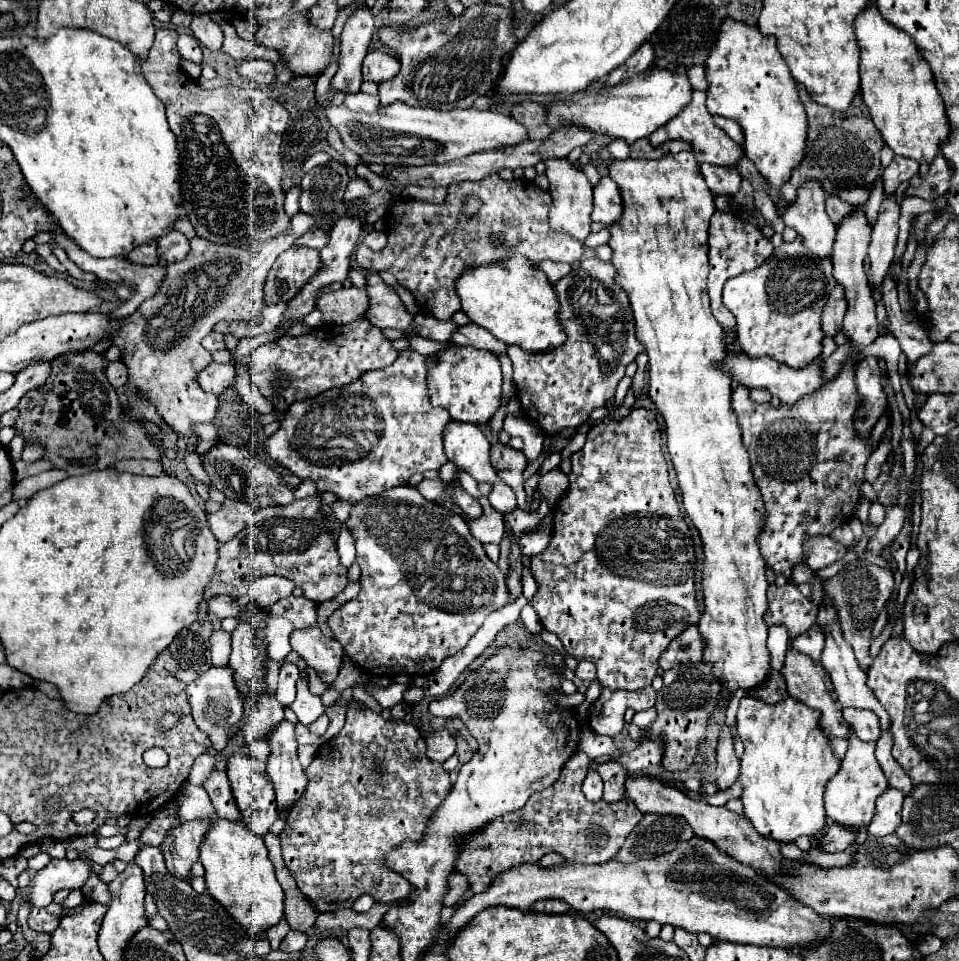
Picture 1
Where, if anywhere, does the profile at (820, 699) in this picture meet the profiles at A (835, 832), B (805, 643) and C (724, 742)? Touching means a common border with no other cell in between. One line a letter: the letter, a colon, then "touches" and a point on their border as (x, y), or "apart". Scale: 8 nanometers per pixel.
A: apart
B: touches (804, 653)
C: apart

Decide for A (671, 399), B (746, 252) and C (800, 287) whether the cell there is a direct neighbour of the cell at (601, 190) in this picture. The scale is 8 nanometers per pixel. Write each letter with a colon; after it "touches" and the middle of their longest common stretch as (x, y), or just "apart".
A: touches (620, 197)
B: apart
C: apart

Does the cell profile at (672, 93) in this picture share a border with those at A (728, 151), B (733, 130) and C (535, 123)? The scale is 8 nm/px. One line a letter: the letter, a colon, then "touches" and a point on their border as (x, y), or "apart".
A: touches (674, 116)
B: apart
C: touches (548, 120)

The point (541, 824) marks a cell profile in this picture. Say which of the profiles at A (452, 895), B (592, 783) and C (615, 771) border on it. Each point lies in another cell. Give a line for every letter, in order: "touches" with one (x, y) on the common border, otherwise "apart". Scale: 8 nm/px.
A: touches (464, 877)
B: touches (582, 790)
C: touches (612, 801)

